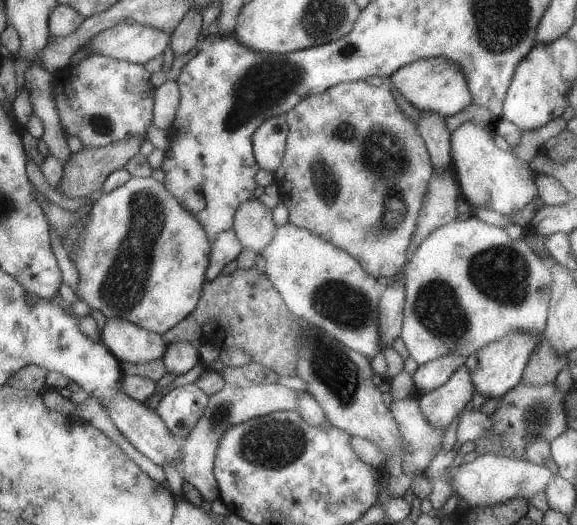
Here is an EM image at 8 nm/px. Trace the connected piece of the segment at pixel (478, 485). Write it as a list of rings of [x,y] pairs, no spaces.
[[[478,455],[473,462],[461,464],[452,474],[452,483],[458,496],[462,496],[471,508],[486,507],[506,503],[515,499],[525,499],[529,506],[537,493],[545,493],[555,475],[545,465],[541,466],[526,458],[514,459],[501,455]]]

